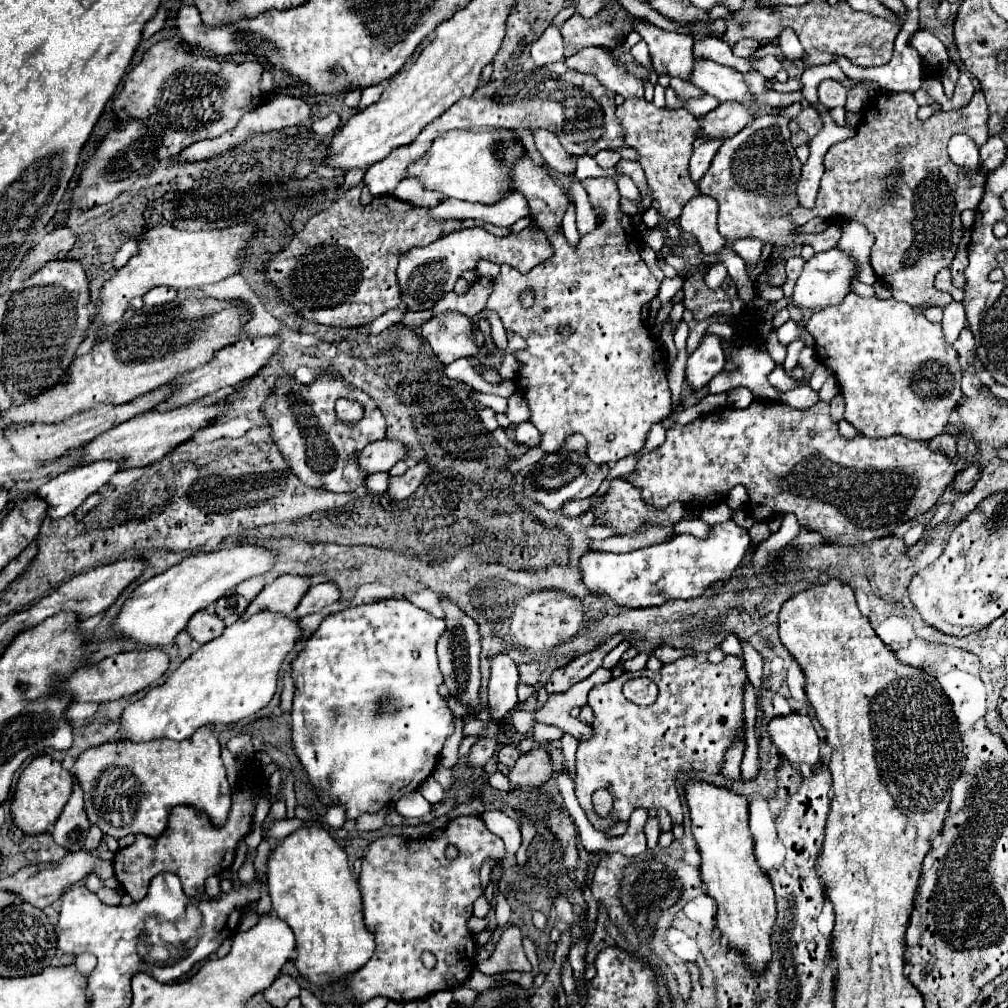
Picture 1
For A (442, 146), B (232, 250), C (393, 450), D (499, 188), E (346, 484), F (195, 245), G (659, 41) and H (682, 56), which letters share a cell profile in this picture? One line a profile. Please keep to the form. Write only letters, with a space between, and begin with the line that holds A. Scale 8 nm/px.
A D
B F
C
E
G H

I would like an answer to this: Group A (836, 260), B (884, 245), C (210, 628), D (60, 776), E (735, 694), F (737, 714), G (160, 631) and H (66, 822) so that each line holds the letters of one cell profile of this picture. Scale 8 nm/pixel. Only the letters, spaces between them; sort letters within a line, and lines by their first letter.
A
B
C
D
E F
G
H

